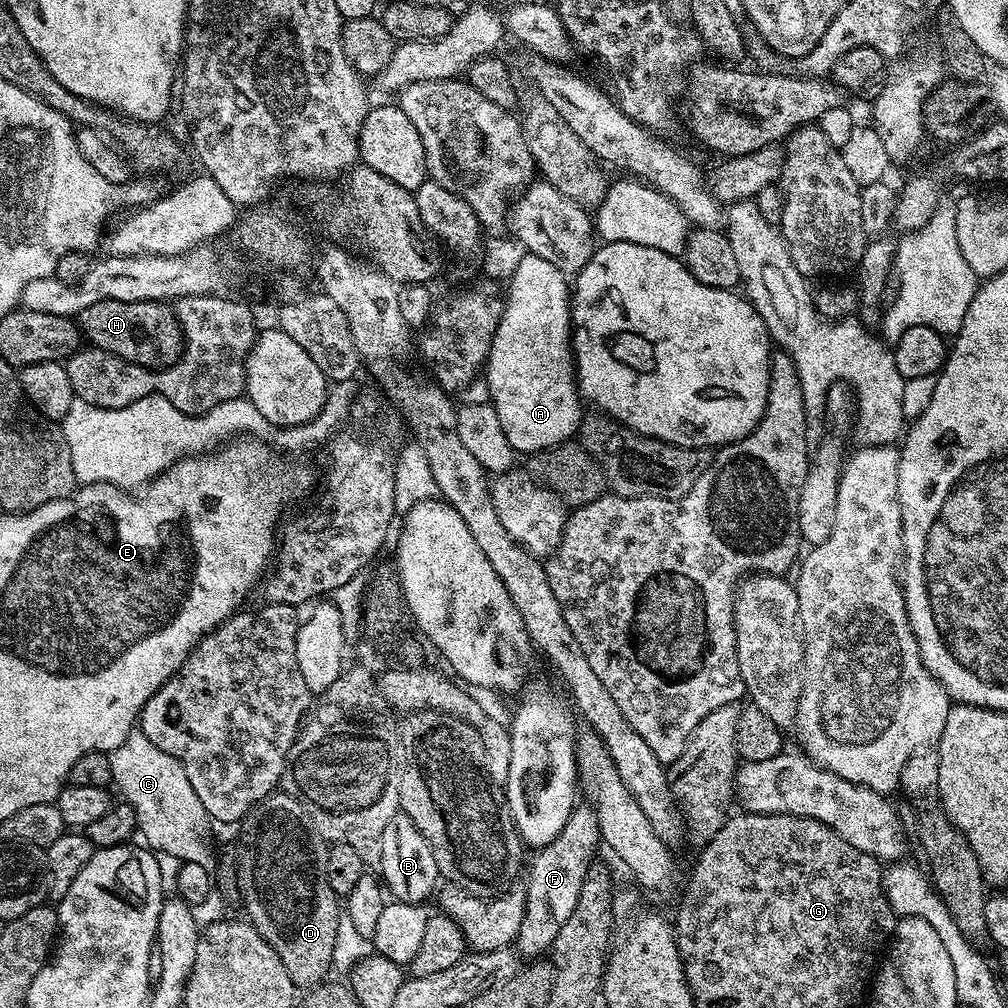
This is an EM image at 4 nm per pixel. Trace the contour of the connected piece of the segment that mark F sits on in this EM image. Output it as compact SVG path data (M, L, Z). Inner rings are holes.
M591 806L583 807L573 807L562 830L533 855L536 857L529 868L527 865L528 884L523 885L526 906L514 941L515 951L519 955L521 952L524 956L532 956L528 958L538 958L542 952L547 953L554 938L558 938L558 930L562 930L562 922L566 922L566 918L574 914L574 906L578 906L582 882L590 871L588 862L595 854L596 847L599 849L602 844L596 811Z

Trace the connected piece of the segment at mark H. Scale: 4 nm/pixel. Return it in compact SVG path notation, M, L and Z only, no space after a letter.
M158 300L94 302L78 315L78 327L89 345L106 350L131 364L153 370L173 365L184 353L184 332L175 311Z

